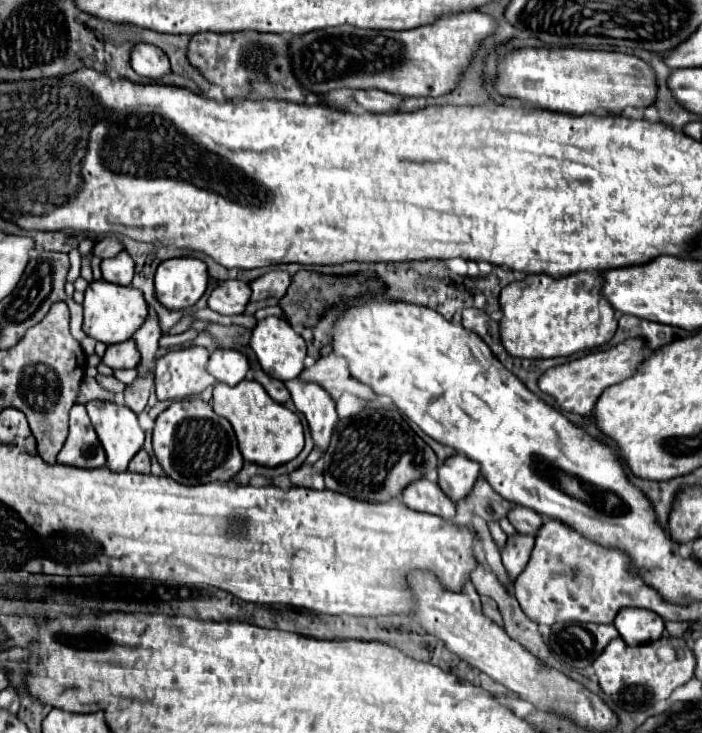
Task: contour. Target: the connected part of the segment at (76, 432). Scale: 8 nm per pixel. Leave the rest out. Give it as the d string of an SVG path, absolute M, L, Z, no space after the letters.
M83 404L71 408L69 436L57 456L59 464L71 464L77 468L101 468L105 466L105 450L91 426Z

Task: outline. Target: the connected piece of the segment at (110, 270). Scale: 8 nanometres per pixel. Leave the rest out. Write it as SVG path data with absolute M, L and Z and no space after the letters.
M123 250L117 256L101 262L103 280L113 282L113 284L121 284L121 286L129 286L133 280L133 266L135 266L133 260Z

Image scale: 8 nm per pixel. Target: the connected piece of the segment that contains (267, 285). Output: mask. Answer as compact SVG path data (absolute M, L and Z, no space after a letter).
M273 270L273 272L267 272L259 278L255 278L253 282L249 282L249 286L253 290L251 302L261 302L267 298L277 298L277 300L283 298L289 288L289 282L291 282L291 276L281 270Z

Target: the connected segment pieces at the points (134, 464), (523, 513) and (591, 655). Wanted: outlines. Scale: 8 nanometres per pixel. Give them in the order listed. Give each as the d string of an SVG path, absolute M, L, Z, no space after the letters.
M139 450L129 462L129 470L139 472L139 474L149 474L149 454L145 450Z
M513 506L513 510L509 512L509 522L515 526L517 532L533 534L533 536L537 536L537 532L543 526L541 514L537 514L535 510L529 510L529 508L521 508L521 506Z
M553 624L551 650L569 668L587 668L617 638L613 624Z

